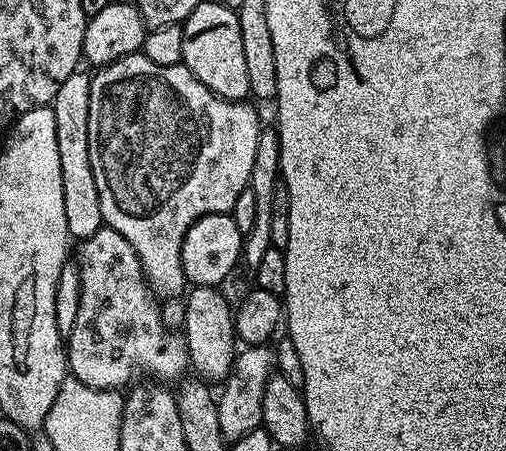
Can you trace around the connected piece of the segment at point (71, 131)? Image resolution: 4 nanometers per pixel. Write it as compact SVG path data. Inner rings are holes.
M77 72L66 76L58 96L50 103L54 112L54 133L58 135L58 161L62 163L62 205L69 220L92 218L84 226L85 235L104 225L102 204L98 200L98 184L94 184L94 168L90 168L90 84L91 77Z

